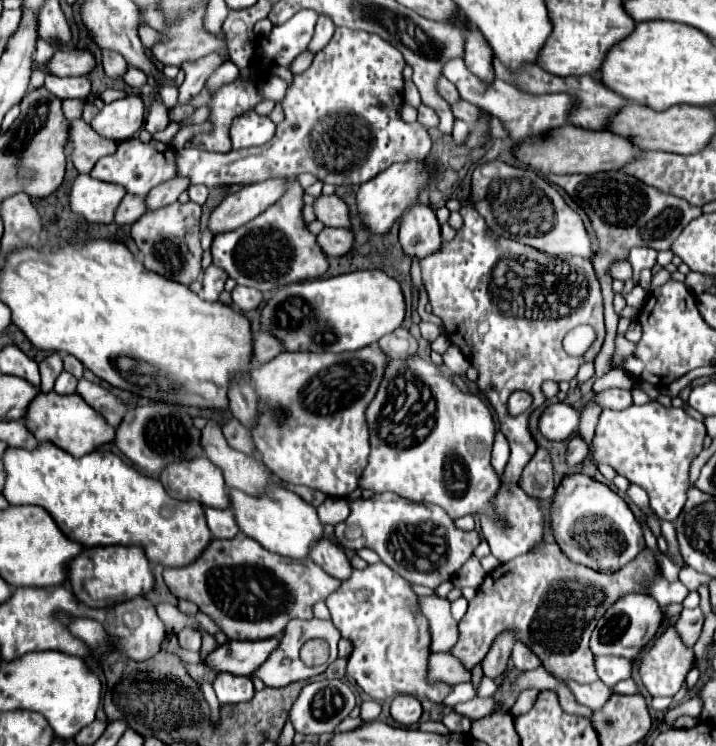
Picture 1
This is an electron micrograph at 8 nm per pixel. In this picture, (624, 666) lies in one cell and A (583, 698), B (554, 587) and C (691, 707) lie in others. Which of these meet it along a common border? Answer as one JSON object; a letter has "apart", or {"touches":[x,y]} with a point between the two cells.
{"A":{"touches":[606,684]},"B":{"touches":[595,669]},"C":"apart"}

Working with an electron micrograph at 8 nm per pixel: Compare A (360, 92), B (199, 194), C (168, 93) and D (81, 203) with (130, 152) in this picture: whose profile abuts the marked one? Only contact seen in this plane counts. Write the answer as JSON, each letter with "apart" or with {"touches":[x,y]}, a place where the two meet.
{"A":{"touches":[176,162]},"B":"apart","C":"apart","D":{"touches":[109,182]}}

